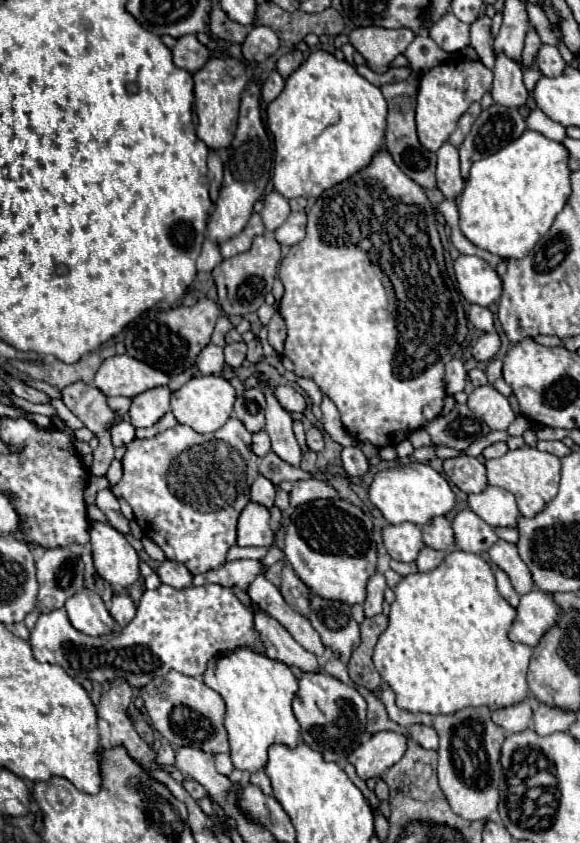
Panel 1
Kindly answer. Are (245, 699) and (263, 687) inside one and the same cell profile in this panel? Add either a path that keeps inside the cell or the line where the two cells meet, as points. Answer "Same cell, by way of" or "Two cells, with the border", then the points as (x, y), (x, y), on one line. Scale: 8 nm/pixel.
Same cell, by way of (268, 696)

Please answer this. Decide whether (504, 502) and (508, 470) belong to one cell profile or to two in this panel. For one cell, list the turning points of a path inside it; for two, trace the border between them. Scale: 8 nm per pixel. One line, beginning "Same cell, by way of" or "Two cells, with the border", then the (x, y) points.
Two cells, with the border (489, 485), (493, 485), (494, 487), (500, 489), (505, 489), (506, 491), (512, 493), (512, 495), (516, 498), (518, 509), (520, 510), (521, 516)

